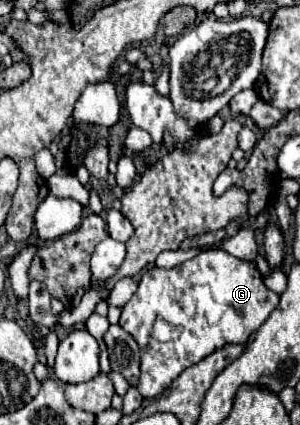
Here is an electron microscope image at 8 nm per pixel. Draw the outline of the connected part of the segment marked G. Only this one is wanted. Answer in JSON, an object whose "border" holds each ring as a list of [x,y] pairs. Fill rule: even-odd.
{"border":[[[221,248],[203,250],[195,258],[185,260],[179,266],[169,268],[169,270],[157,268],[157,266],[145,270],[141,274],[137,292],[123,306],[121,318],[119,318],[119,326],[137,340],[139,350],[141,350],[141,378],[139,378],[137,390],[145,398],[159,396],[161,392],[165,392],[169,388],[169,384],[185,368],[197,364],[199,360],[203,360],[211,352],[223,348],[225,344],[247,342],[249,336],[267,320],[271,310],[277,308],[277,304],[279,304],[279,294],[275,294],[273,290],[265,288],[263,276],[257,270],[255,262],[239,260],[239,258],[231,256],[229,252],[225,252]],[[157,318],[165,318],[177,330],[177,338],[175,340],[159,342],[159,340],[153,338],[153,324],[155,324]]]}

